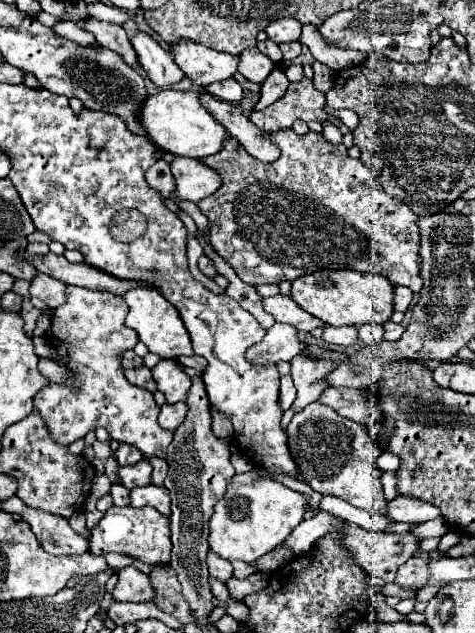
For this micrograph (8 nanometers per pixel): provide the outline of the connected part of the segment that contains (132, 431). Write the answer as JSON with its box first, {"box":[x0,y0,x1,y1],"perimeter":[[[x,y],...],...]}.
{"box":[35,285,173,459],"perimeter":[[[75,285],[67,287],[67,303],[53,313],[51,329],[45,337],[55,347],[55,361],[79,381],[79,391],[51,383],[35,395],[35,409],[45,419],[53,439],[61,445],[85,437],[89,429],[105,427],[113,441],[139,449],[143,459],[165,459],[173,433],[159,425],[159,405],[153,395],[147,389],[131,385],[123,375],[121,353],[133,349],[137,343],[137,333],[125,327],[125,311],[129,307],[125,307],[119,295]]]}

